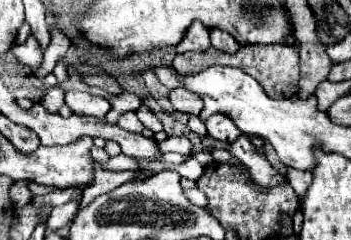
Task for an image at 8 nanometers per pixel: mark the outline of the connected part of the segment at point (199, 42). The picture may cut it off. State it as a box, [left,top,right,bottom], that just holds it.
[175,21,211,53]

